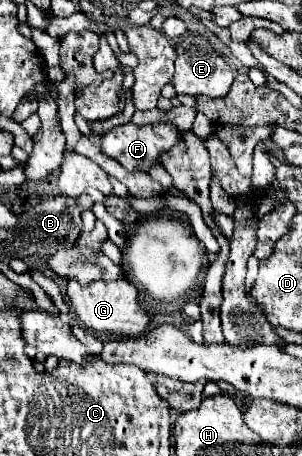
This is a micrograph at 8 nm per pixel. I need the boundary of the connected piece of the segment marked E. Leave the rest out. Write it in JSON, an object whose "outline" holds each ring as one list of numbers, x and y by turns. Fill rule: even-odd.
{"outline":[[181,37,177,43,177,59,175,59,175,77,173,87,177,93,189,93,189,95,207,95,207,97,225,97,233,85,235,73,233,69,223,61,221,55,213,51,207,41,201,41,197,37]]}

